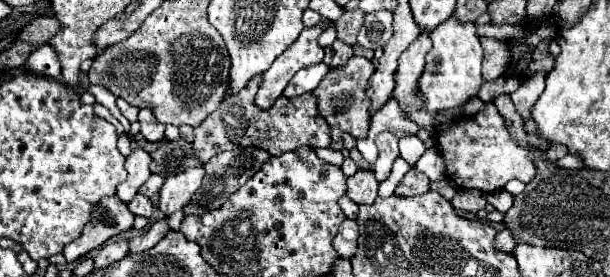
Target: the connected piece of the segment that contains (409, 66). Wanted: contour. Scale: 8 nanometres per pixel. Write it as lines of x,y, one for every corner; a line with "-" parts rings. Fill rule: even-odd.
422,32
400,56
398,70
394,72
394,92
392,98
398,100
400,110
414,120
420,128
434,128
436,114
426,110
424,94
418,88
418,80
426,66
426,54
432,48
428,32

